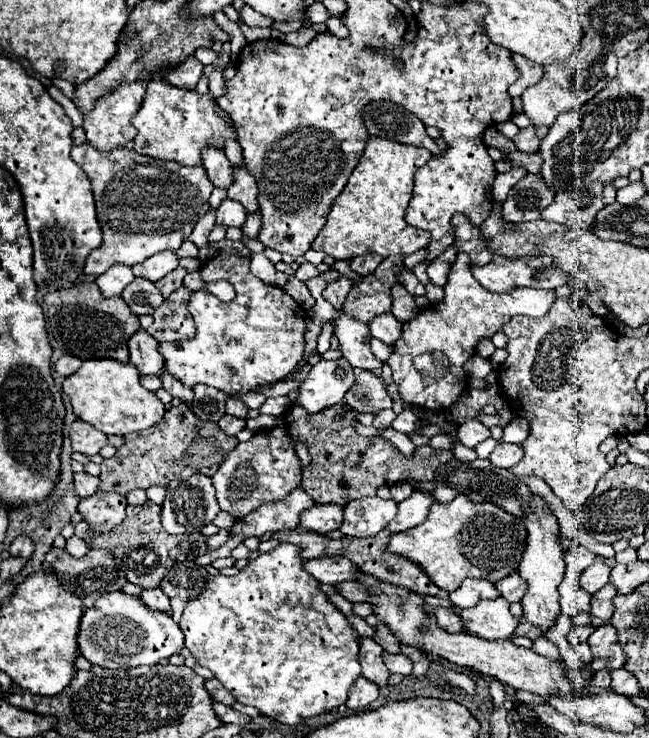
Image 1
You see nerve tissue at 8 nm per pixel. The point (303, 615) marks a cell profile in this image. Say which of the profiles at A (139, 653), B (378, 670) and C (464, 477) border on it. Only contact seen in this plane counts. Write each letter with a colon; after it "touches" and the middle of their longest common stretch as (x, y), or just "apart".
A: touches (182, 633)
B: touches (358, 656)
C: apart

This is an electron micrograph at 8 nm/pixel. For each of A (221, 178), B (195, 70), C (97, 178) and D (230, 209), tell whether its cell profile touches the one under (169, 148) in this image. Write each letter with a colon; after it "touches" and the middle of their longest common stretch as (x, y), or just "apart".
A: touches (206, 147)
B: touches (173, 85)
C: touches (163, 159)
D: apart

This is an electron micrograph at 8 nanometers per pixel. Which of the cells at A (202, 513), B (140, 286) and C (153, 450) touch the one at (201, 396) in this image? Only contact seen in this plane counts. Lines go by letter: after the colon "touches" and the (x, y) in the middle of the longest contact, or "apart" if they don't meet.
A: apart
B: apart
C: touches (202, 418)

